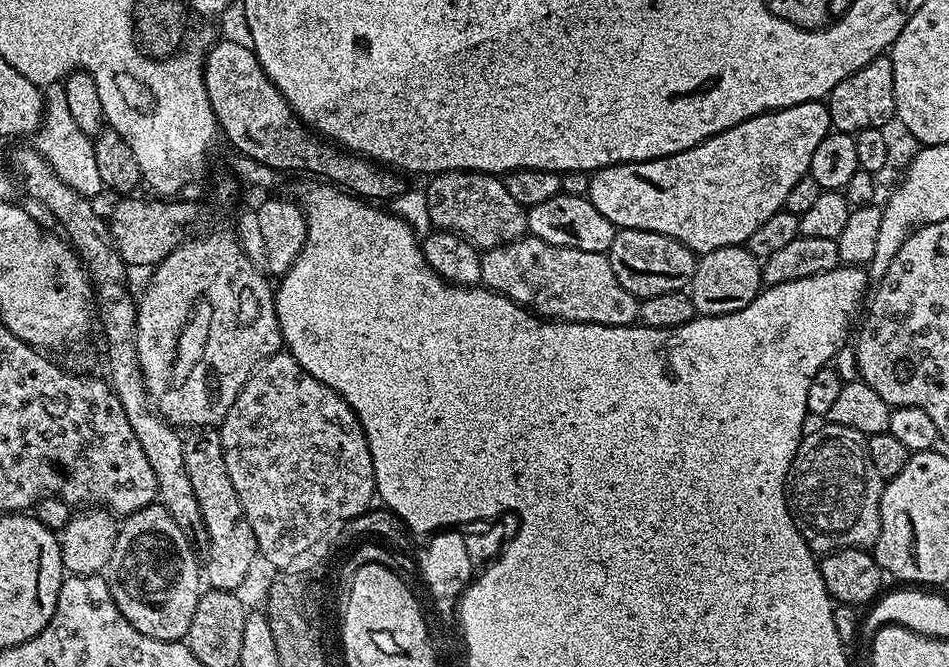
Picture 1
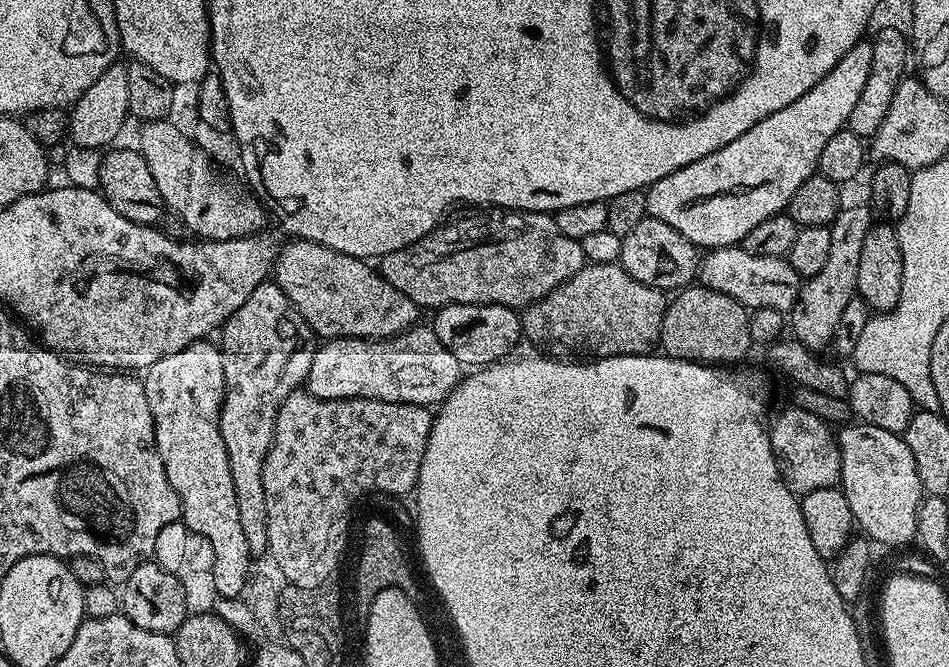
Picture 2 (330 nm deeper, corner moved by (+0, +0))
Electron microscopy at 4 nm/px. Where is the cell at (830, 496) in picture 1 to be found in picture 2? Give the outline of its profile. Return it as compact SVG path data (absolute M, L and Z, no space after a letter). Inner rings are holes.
M785 406L776 417L771 417L768 430L770 446L780 465L780 477L798 498L819 488L839 485L842 454L837 433L822 418L806 414L806 410Z

